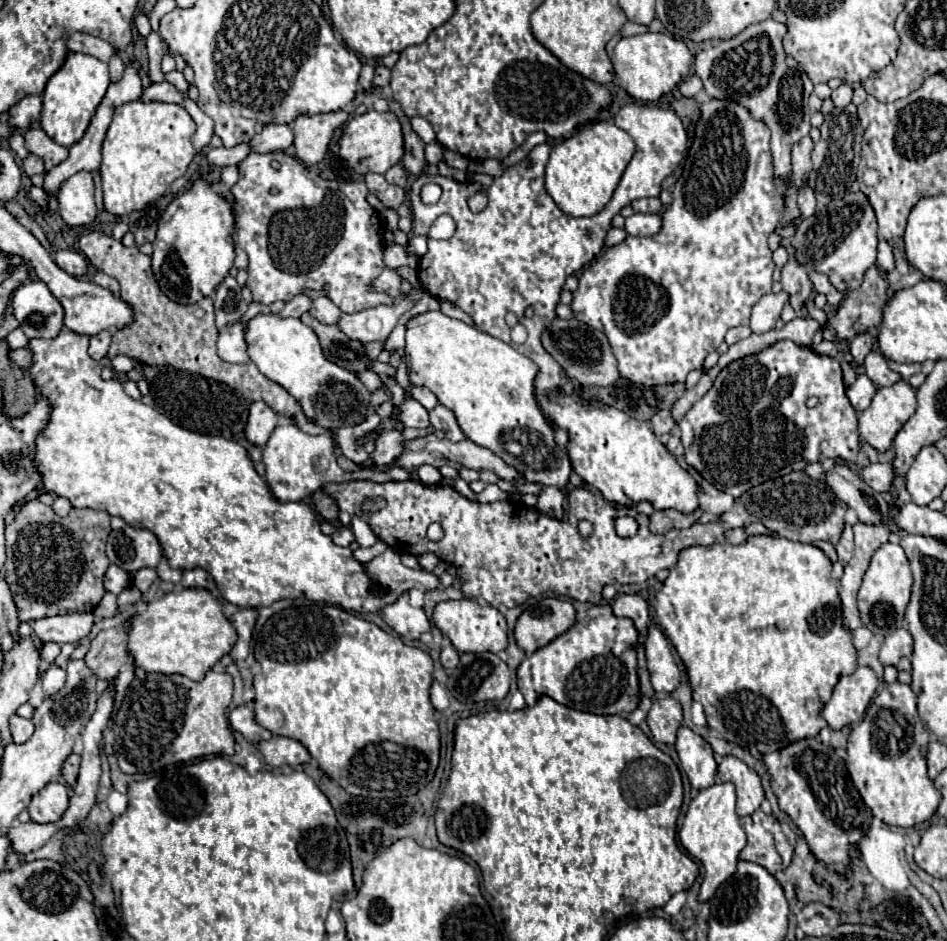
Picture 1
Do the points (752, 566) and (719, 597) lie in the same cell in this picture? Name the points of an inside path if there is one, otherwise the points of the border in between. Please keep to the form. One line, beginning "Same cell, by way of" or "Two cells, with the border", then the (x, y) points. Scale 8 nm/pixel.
Same cell, by way of (736, 592)

